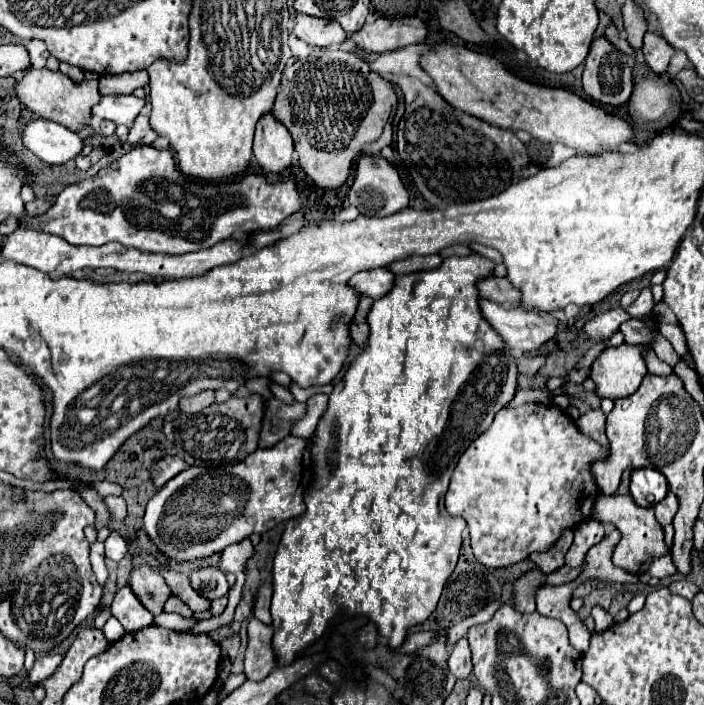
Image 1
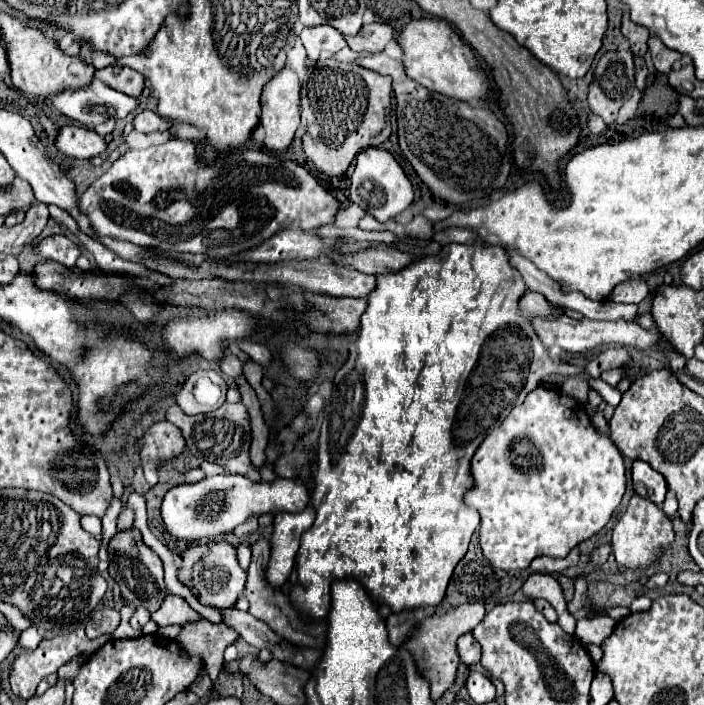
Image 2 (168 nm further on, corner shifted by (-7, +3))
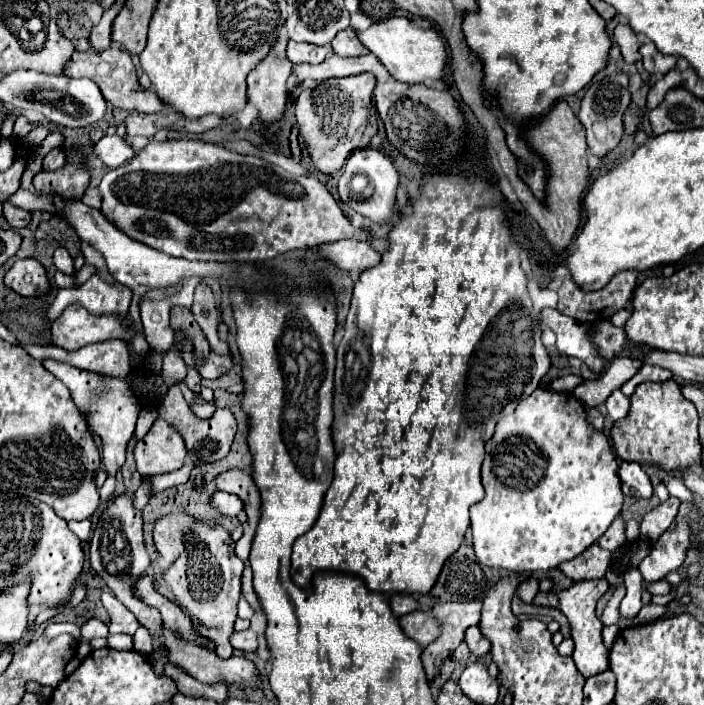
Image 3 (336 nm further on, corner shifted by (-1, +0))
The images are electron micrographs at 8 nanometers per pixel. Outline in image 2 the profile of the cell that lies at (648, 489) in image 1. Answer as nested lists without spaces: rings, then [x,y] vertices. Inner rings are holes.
[[[636,460],[632,466],[632,480],[634,480],[634,492],[640,494],[646,500],[652,500],[654,504],[662,504],[668,492],[668,484],[662,474],[658,474],[650,464]]]

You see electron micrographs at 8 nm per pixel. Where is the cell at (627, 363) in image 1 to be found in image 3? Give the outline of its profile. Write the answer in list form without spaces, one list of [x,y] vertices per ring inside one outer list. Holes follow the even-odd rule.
[[[569,374],[553,380],[547,389],[556,392],[572,393],[574,388],[582,383],[582,381],[584,381],[582,376]]]

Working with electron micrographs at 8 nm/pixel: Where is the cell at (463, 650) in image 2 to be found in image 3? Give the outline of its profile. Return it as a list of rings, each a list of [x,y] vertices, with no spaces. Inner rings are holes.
[[[470,627],[470,629],[466,631],[466,643],[468,643],[470,651],[472,651],[476,657],[486,657],[488,651],[490,651],[490,643],[488,643],[488,639],[484,639],[484,637],[480,635],[480,629],[478,629],[478,627]]]

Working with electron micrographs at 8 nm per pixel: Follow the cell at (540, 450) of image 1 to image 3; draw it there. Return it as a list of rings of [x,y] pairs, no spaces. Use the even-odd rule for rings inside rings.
[[[536,389],[530,397],[522,399],[518,403],[518,407],[514,409],[512,415],[502,417],[496,425],[496,433],[494,437],[486,443],[486,457],[484,457],[484,465],[482,465],[482,485],[486,489],[486,497],[470,507],[470,521],[472,521],[472,535],[474,535],[474,551],[476,557],[482,565],[488,567],[500,567],[506,571],[548,571],[558,567],[564,561],[574,559],[576,555],[580,555],[582,551],[586,551],[592,543],[596,543],[596,539],[610,527],[610,523],[614,521],[614,517],[620,513],[622,509],[622,489],[620,489],[620,479],[616,475],[618,471],[618,459],[616,453],[610,445],[610,439],[604,431],[596,431],[588,419],[586,419],[586,409],[584,405],[572,395],[572,393],[556,393],[556,391],[548,391],[548,389]]]

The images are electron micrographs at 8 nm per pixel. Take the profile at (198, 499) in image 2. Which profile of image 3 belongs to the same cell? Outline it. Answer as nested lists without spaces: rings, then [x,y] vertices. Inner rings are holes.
[[[218,491],[216,495],[212,495],[212,507],[214,507],[218,513],[222,513],[222,515],[236,517],[236,515],[242,511],[242,501],[240,501],[238,495]]]

